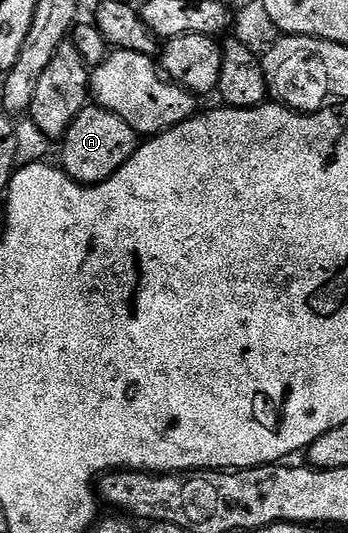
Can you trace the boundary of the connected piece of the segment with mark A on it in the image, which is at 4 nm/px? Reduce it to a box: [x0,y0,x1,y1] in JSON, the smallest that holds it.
[61,103,140,185]

